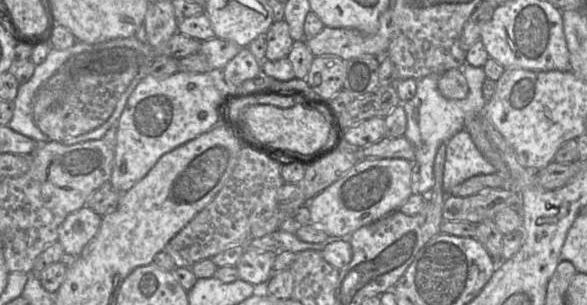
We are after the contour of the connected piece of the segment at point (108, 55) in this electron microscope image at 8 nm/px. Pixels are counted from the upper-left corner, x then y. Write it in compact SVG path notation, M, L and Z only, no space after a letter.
M176 32L170 39L151 50L151 57L134 48L113 47L101 51L85 51L70 57L36 91L33 118L50 141L61 143L66 137L77 137L104 124L118 100L139 71L160 56L176 59L199 52L201 41Z

